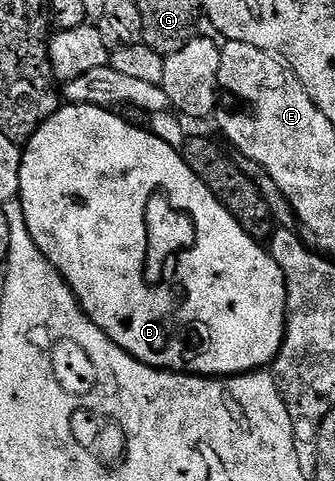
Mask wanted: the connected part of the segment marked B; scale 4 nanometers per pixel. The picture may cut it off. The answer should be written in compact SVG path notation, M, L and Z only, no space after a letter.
M64 104L54 113L47 122L42 125L33 136L25 143L22 150L23 158L21 159L21 183L19 184L19 196L17 203L23 209L25 215L25 223L29 227L29 235L33 239L33 243L37 243L37 247L45 255L45 259L49 259L49 263L55 270L62 275L65 283L73 291L73 295L79 301L79 306L83 308L87 318L97 327L101 327L101 331L105 331L105 335L109 335L109 339L113 339L113 343L117 343L117 347L121 347L129 355L133 355L141 363L152 365L155 369L169 369L173 373L193 373L197 377L237 377L241 373L254 373L263 371L274 362L275 356L281 351L283 340L285 339L285 331L287 330L287 284L283 278L283 268L281 268L270 255L266 248L263 249L258 240L245 231L245 227L233 216L229 210L224 207L219 200L213 195L213 191L209 187L205 187L205 183L201 179L197 179L197 175L193 175L193 171L185 163L182 152L169 146L168 143L162 142L161 139L154 136L146 128L138 125L131 125L124 121L118 112L109 109L98 109L92 105L72 105Z

